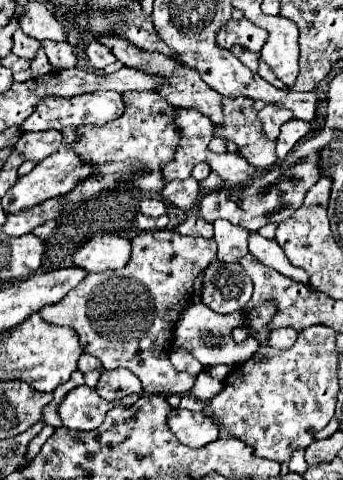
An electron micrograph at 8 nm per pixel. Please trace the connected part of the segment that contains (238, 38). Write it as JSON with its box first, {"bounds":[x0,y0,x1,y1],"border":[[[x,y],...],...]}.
{"bounds":[216,18,268,52],"border":[[[242,18],[242,20],[230,20],[226,22],[220,30],[218,30],[218,36],[216,36],[216,42],[218,46],[230,50],[232,46],[242,46],[250,52],[260,52],[264,42],[268,38],[268,32],[254,26],[250,20]]]}

